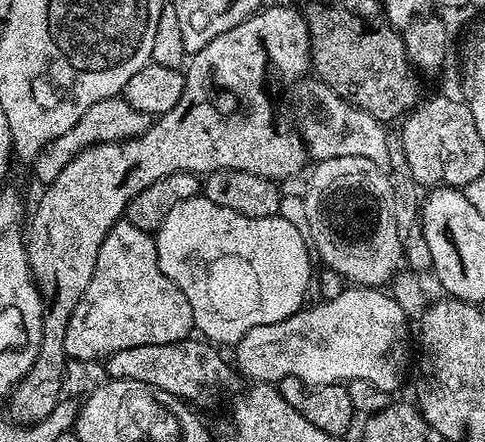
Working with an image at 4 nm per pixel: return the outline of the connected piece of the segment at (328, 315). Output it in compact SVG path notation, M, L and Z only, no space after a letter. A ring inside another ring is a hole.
M345 288L342 289L334 298L325 298L321 300L318 306L312 304L295 311L287 320L279 320L275 324L259 324L259 328L251 328L243 337L235 343L237 350L237 366L253 382L267 382L270 384L279 384L284 378L298 378L303 380L309 386L326 386L327 384L347 384L351 380L371 380L375 388L383 388L390 392L396 392L405 382L405 369L409 366L409 326L410 319L406 318L403 308L393 299L392 293L386 292L381 288Z

